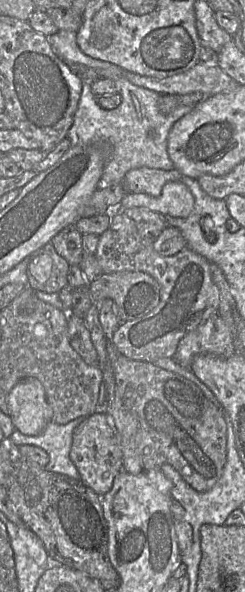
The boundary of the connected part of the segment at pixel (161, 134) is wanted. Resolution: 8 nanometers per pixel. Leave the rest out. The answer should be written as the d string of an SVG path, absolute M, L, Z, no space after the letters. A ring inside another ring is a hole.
M123 77L112 80L116 83L117 93L122 97L121 104L111 110L102 108L91 90L92 82L83 82L73 124L66 137L72 146L95 142L104 142L110 145L111 153L104 165L103 174L98 183L99 189L122 184L126 173L131 169L140 167L174 169L175 166L167 149L168 135L175 122L194 108L194 106L183 105L168 114L163 114L158 108L160 93L134 85ZM150 128L156 130L155 135L149 134Z

